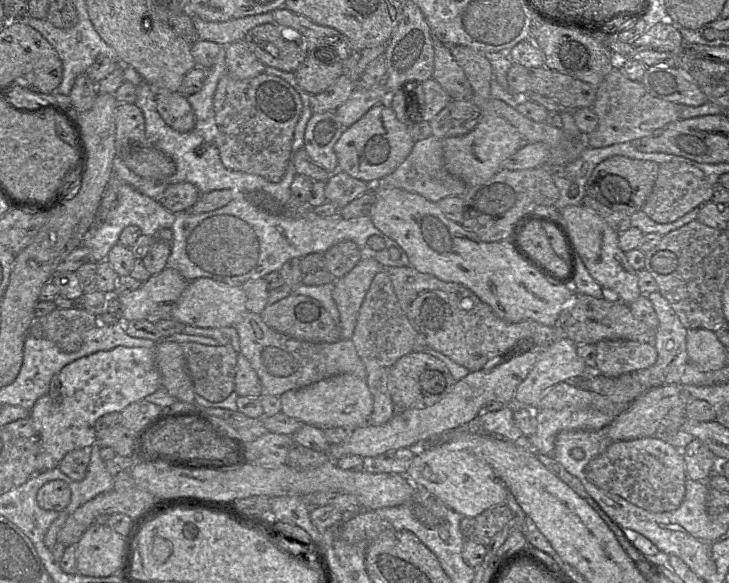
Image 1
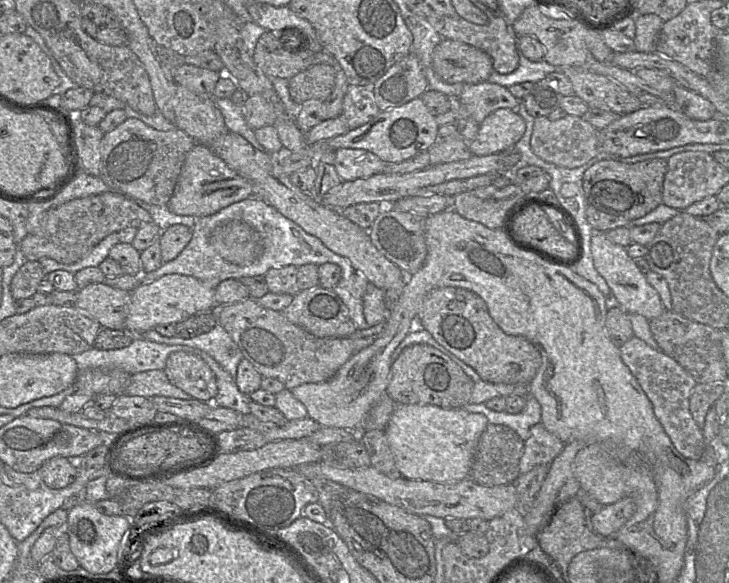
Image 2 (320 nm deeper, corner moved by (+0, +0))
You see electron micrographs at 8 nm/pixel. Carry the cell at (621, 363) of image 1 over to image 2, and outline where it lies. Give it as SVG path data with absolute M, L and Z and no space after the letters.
M632 337L620 348L620 354L623 363L652 403L656 418L678 452L686 458L701 460L706 449L705 440L689 410L690 395L697 384L693 377L674 359L636 337Z

